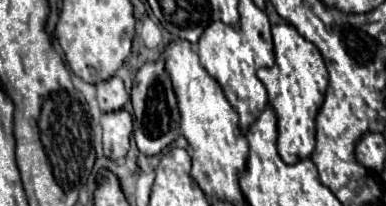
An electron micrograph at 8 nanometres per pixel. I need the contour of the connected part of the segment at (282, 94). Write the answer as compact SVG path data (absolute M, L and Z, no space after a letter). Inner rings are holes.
M275 25L275 65L271 69L259 69L257 75L263 81L269 103L277 115L277 151L285 163L297 163L309 159L315 149L315 117L323 105L329 75L319 49L303 39L293 25Z

